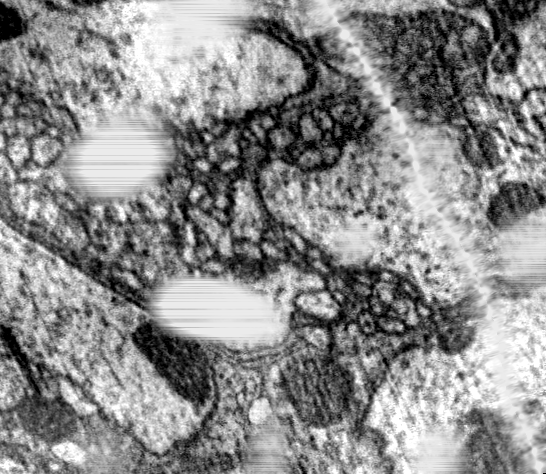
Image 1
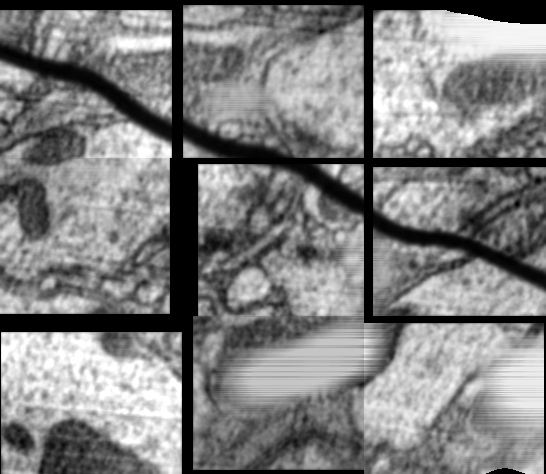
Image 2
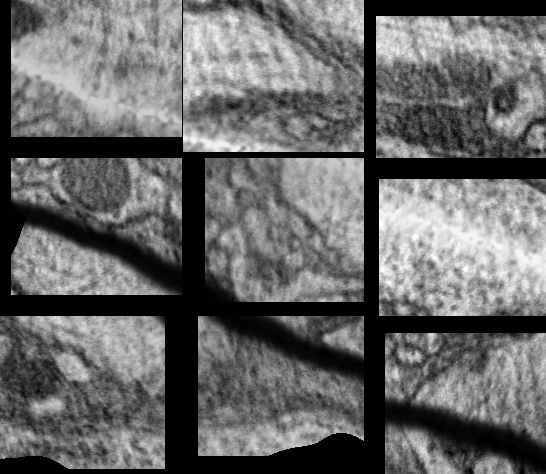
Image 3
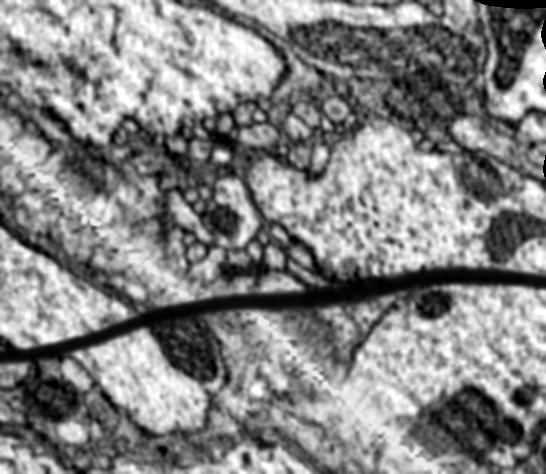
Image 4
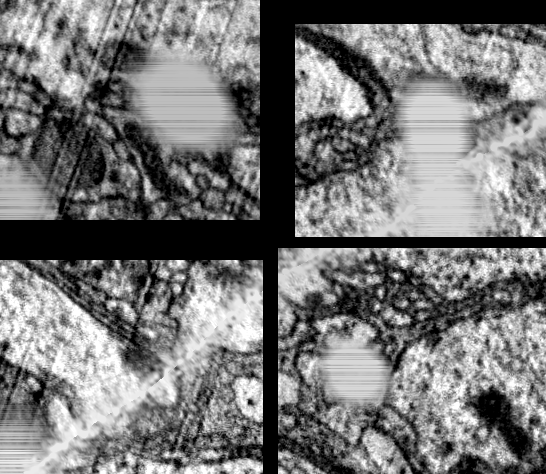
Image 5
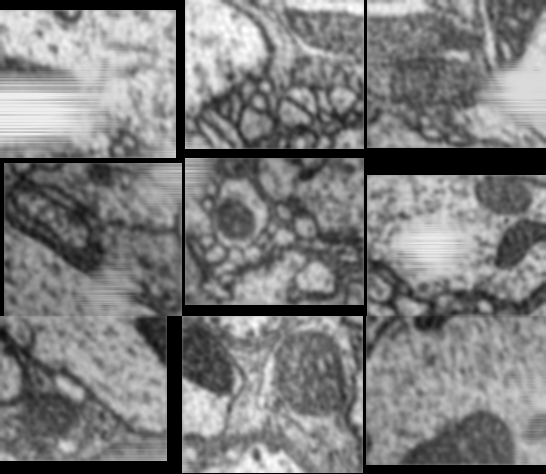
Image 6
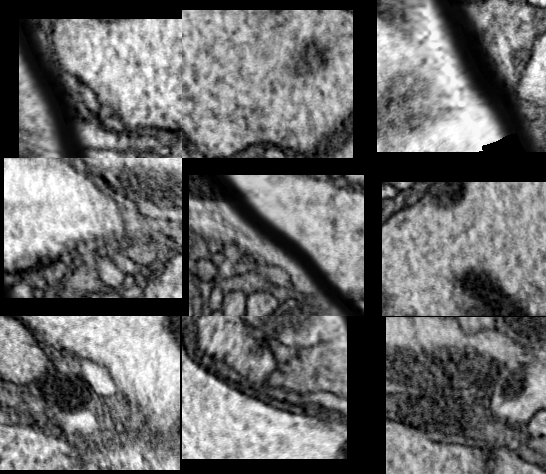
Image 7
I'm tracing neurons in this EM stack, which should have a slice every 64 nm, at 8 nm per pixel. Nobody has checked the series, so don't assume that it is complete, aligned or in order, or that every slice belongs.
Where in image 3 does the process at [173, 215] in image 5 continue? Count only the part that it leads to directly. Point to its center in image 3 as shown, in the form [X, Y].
[217, 264]

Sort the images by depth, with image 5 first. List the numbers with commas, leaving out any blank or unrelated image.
5, 3, 7, 1, 4, 6, 2

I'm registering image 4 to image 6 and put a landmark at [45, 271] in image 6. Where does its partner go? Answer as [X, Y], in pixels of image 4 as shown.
[52, 287]

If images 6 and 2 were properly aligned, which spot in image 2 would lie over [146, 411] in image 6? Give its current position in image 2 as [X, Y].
[409, 418]

